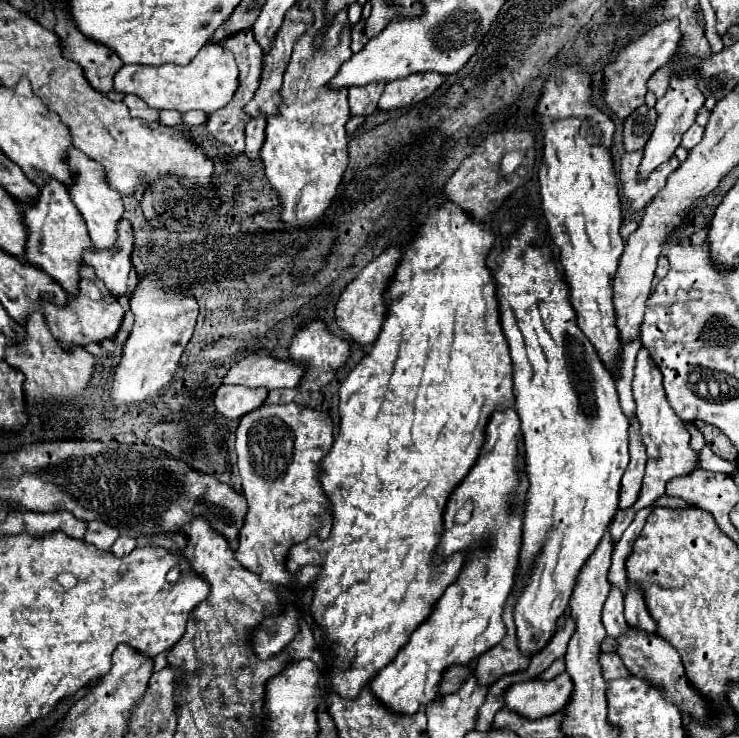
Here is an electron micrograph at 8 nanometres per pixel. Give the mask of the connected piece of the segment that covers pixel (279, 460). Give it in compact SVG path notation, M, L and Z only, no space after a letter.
M297 403L287 405L263 405L241 417L237 427L237 455L239 455L239 475L243 481L243 495L249 503L249 513L239 535L239 549L235 557L251 571L259 571L263 581L291 585L293 579L285 567L287 553L293 545L307 541L311 535L327 537L331 525L329 501L317 481L319 461L329 453L333 445L333 421L327 413L313 407L301 407Z

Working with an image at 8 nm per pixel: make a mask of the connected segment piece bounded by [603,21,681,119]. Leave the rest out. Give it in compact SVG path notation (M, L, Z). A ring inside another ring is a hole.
M663 21L661 25L653 27L649 33L639 37L637 41L633 41L625 49L621 49L617 59L611 61L603 69L603 85L605 85L603 101L605 101L605 105L609 105L609 109L613 113L617 113L619 119L629 117L637 107L641 107L645 103L649 77L659 67L665 67L673 59L677 45L679 45L679 39L681 39L681 33L679 33L677 21Z

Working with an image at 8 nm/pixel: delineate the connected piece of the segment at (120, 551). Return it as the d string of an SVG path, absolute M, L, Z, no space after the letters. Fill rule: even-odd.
M119 537L113 547L111 547L111 553L117 555L117 557L123 557L123 555L129 555L133 549L135 549L135 539L133 537Z

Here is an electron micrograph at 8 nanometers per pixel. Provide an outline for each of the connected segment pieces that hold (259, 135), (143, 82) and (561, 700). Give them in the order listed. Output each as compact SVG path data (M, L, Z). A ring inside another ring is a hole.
M255 117L247 123L247 157L257 159L261 151L261 141L265 141L265 117Z
M205 45L197 57L193 57L187 65L123 65L115 75L115 91L127 95L133 93L143 99L153 109L175 109L179 113L187 113L191 109L199 109L205 115L225 107L239 87L239 69L229 49L221 45Z
M567 673L557 675L551 681L535 679L517 683L505 691L507 707L529 719L541 719L565 709L573 693L573 681Z

